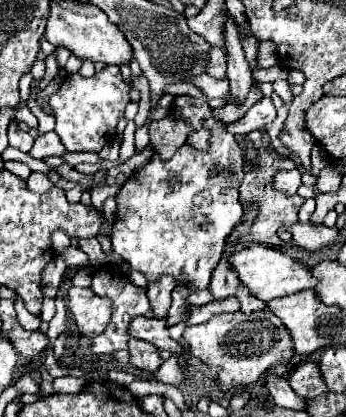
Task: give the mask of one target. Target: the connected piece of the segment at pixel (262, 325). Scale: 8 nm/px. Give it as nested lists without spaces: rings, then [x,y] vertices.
[[[265,306],[265,312],[245,314],[237,312],[223,312],[215,314],[211,320],[191,326],[183,332],[183,340],[187,342],[193,356],[201,358],[205,364],[219,368],[217,386],[221,390],[239,390],[247,388],[249,384],[257,382],[259,376],[271,370],[279,362],[293,362],[293,338],[289,330],[279,322],[281,318],[273,316]]]

